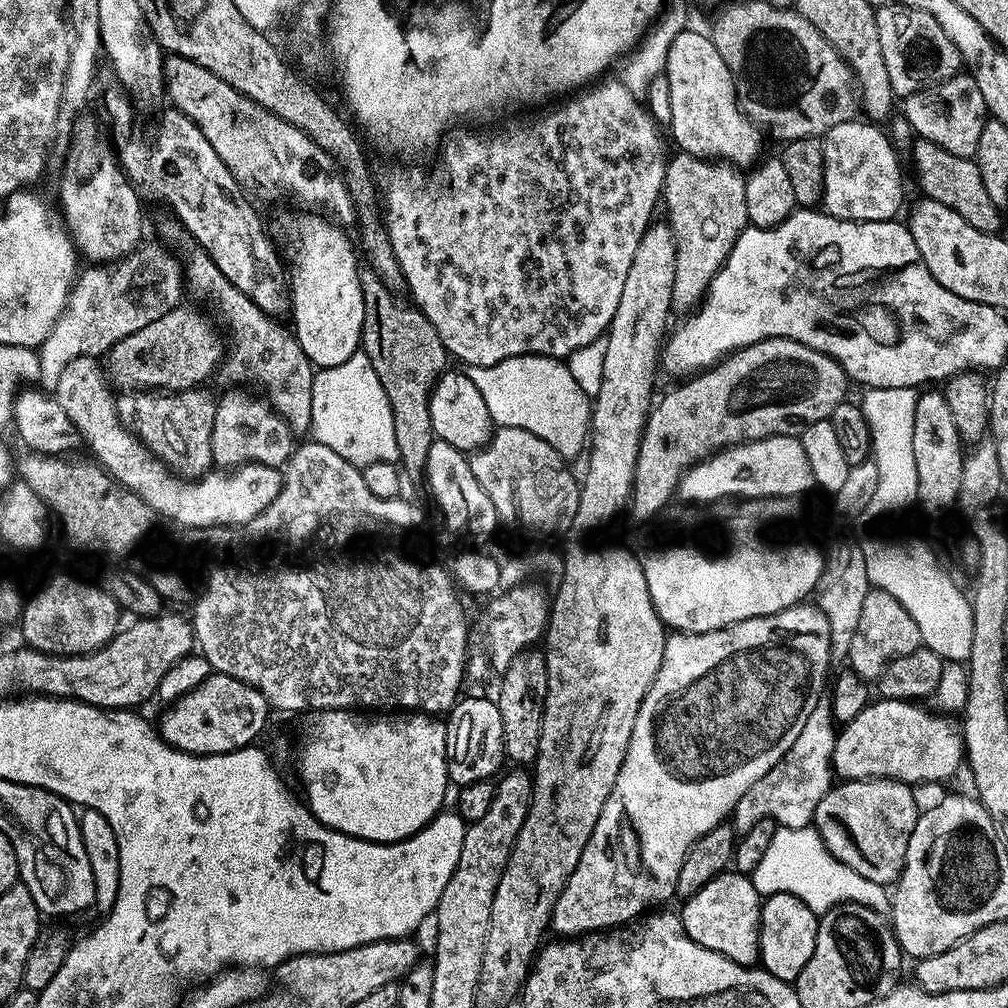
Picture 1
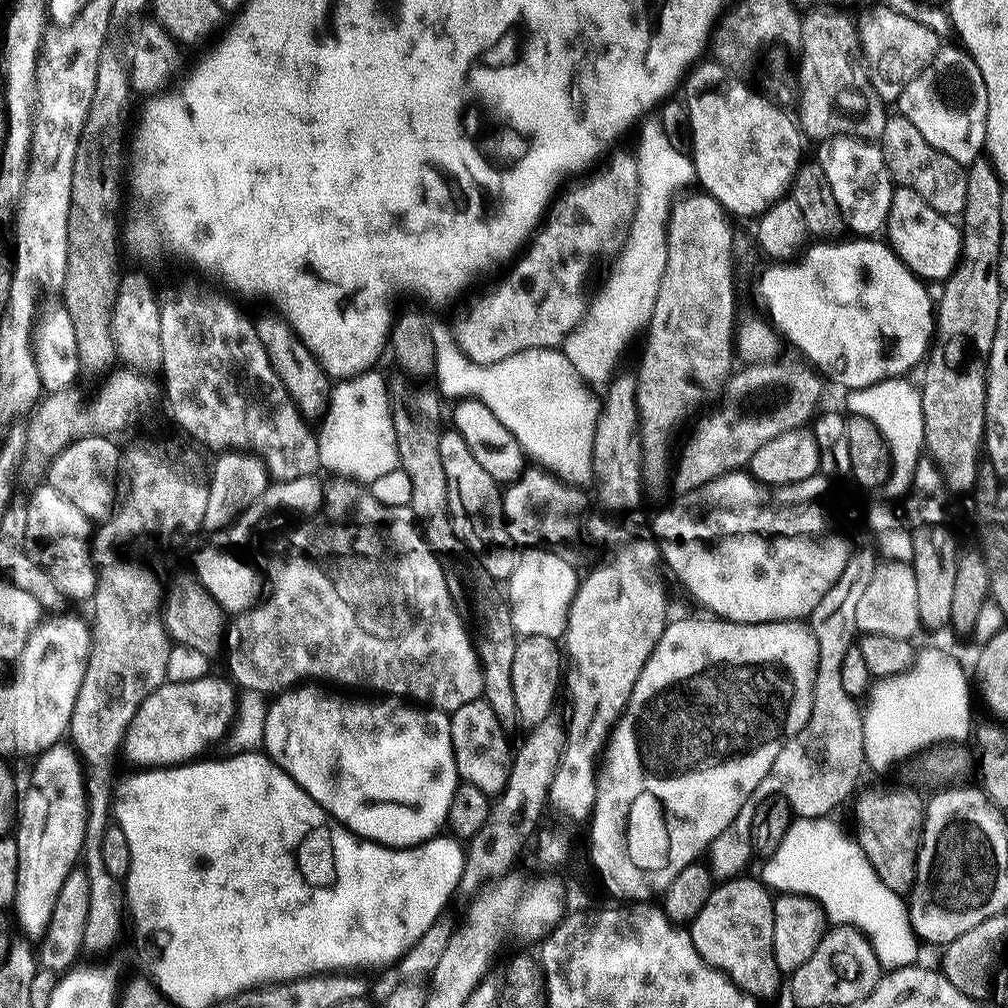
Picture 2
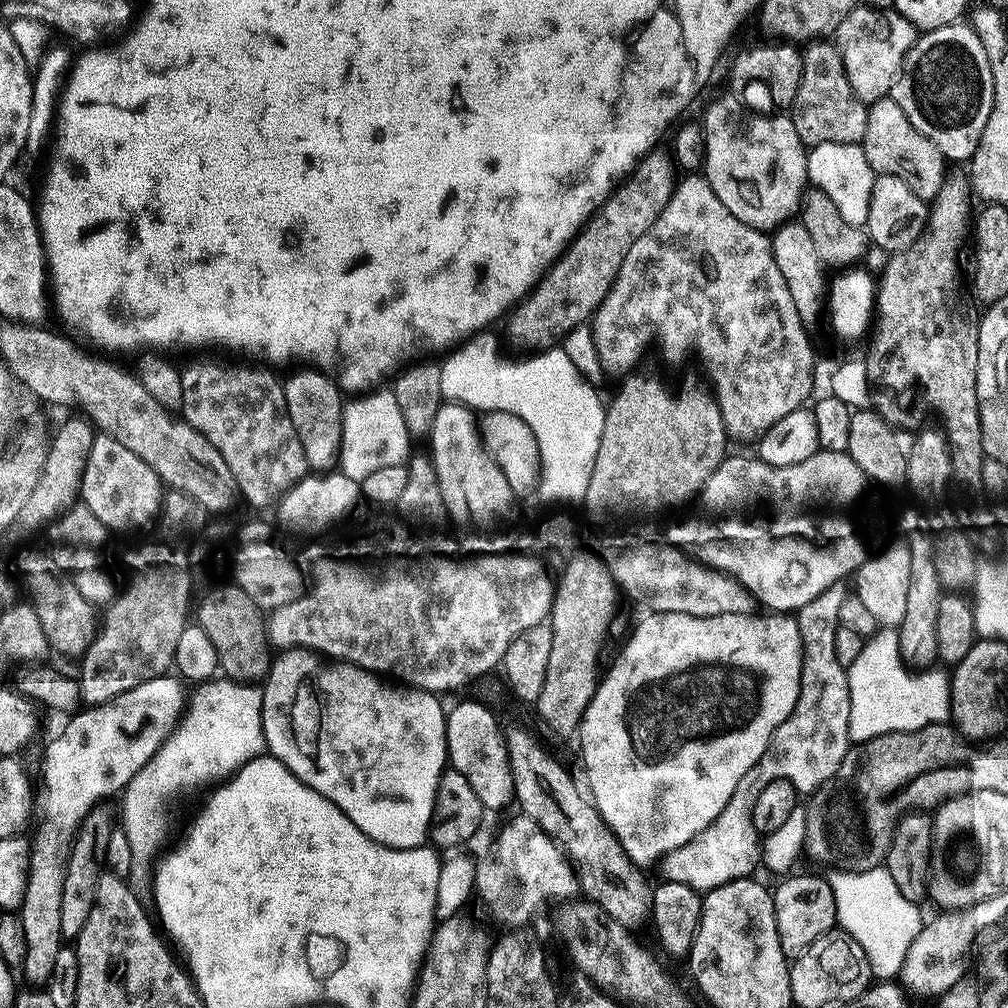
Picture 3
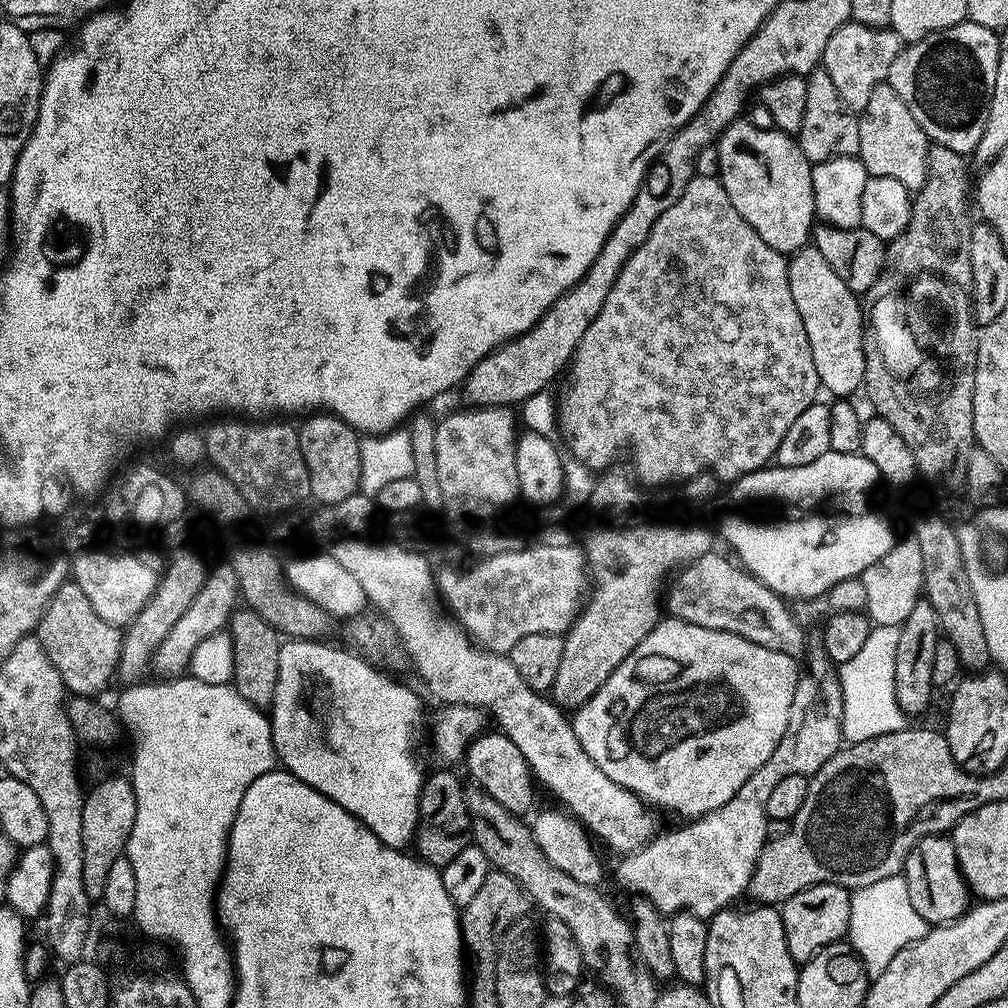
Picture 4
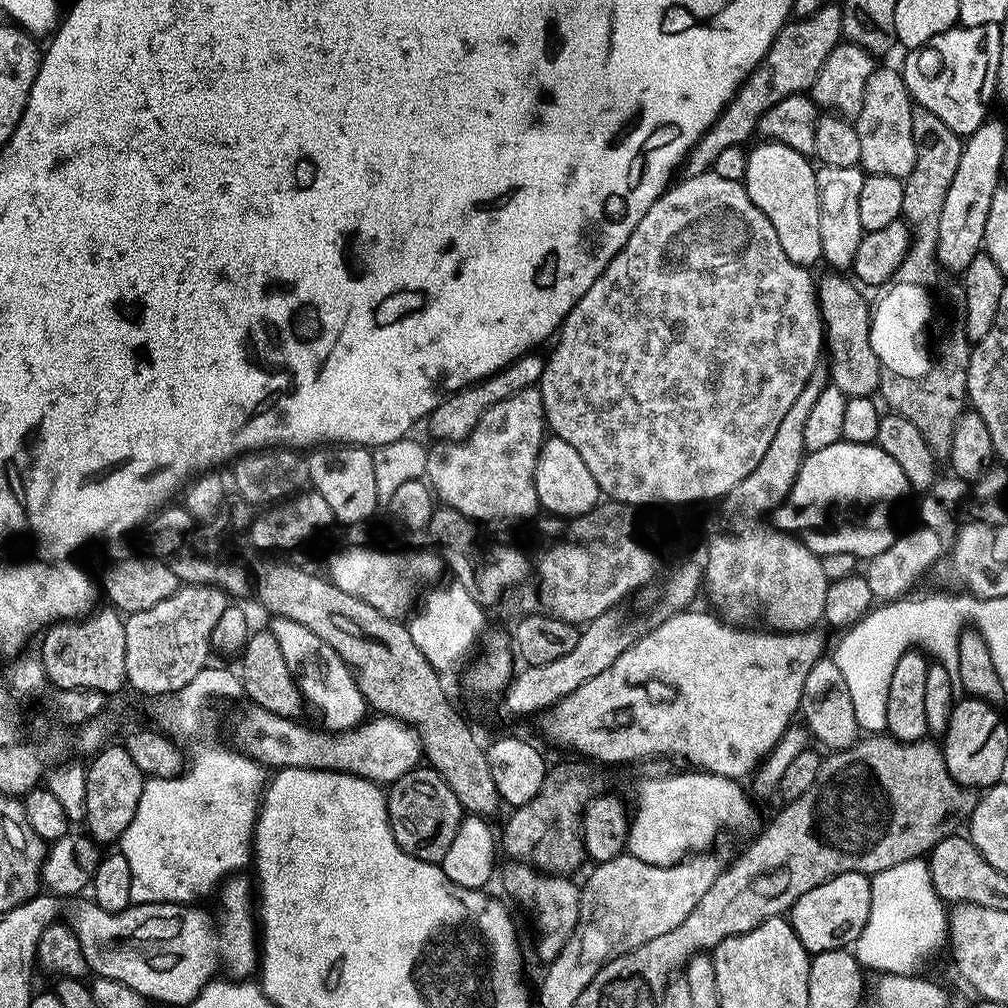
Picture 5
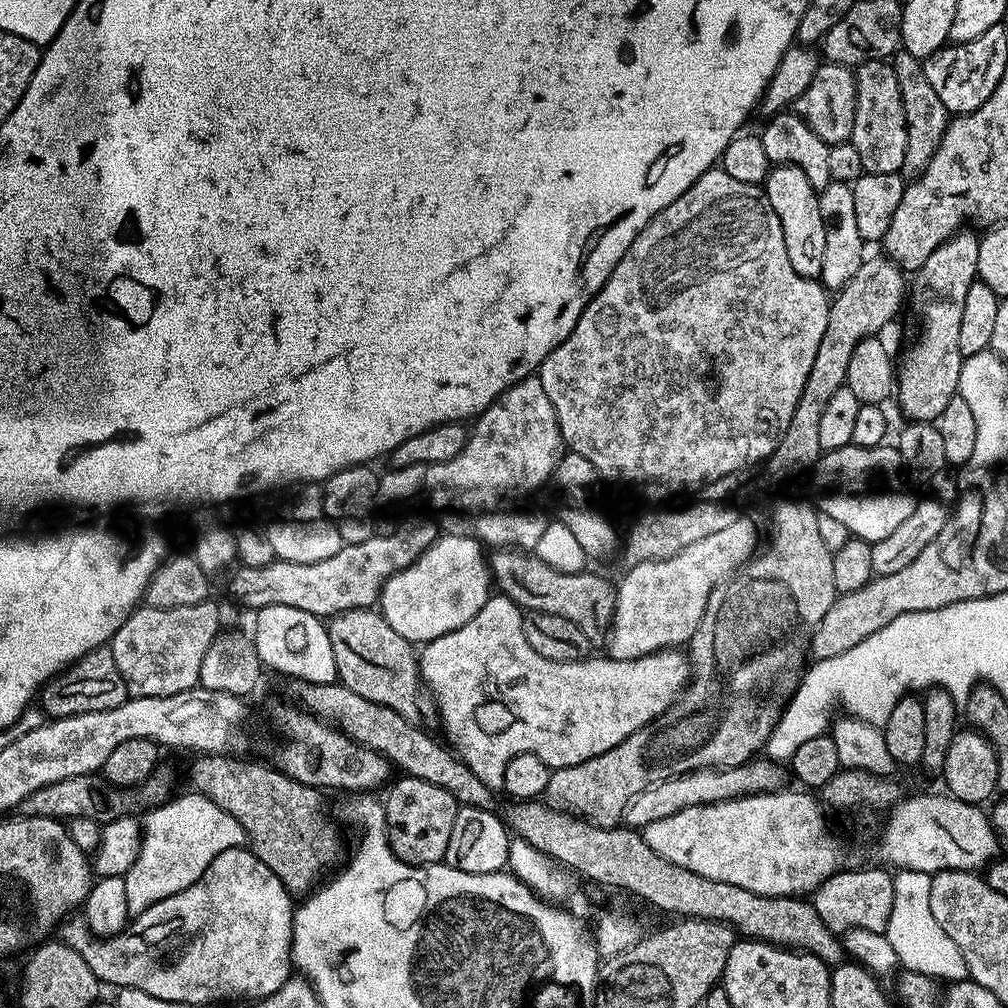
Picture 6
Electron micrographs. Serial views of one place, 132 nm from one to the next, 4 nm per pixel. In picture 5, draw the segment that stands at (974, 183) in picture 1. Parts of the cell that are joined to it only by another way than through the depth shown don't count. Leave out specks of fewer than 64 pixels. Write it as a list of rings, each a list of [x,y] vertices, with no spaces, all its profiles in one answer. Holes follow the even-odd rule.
[[[877,66],[866,82],[862,110],[854,118],[860,143],[859,167],[869,176],[893,176],[904,180],[914,170],[915,142],[912,116],[914,101],[903,75],[892,68]]]

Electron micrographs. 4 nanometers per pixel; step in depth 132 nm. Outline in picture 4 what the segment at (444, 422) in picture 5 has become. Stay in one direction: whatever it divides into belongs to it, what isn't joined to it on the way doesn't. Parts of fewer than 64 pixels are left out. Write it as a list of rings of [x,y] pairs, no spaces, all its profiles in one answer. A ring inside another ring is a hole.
[[[640,188],[638,194],[634,194],[634,202],[630,202],[620,221],[612,228],[598,258],[594,258],[594,262],[588,267],[587,274],[556,299],[554,306],[550,306],[550,310],[546,310],[546,314],[538,318],[532,331],[523,332],[521,336],[499,344],[491,354],[483,356],[468,371],[462,385],[467,403],[473,407],[516,406],[543,393],[548,388],[547,384],[560,371],[561,375],[569,367],[578,342],[582,340],[582,334],[586,334],[590,322],[602,308],[602,302],[606,300],[606,294],[610,294],[610,286],[616,281],[622,266],[628,261],[630,254],[646,240],[654,222],[666,210],[670,210],[670,206],[674,206],[674,202],[642,200]]]

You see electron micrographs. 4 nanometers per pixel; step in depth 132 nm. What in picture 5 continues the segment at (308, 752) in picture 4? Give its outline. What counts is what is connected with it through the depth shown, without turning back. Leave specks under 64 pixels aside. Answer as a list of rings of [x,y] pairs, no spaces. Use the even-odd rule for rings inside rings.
[[[277,615],[271,621],[270,631],[277,638],[286,664],[300,686],[301,697],[320,711],[323,727],[334,733],[357,728],[369,715],[370,705],[347,662],[325,640],[318,638],[318,634],[288,617]]]

